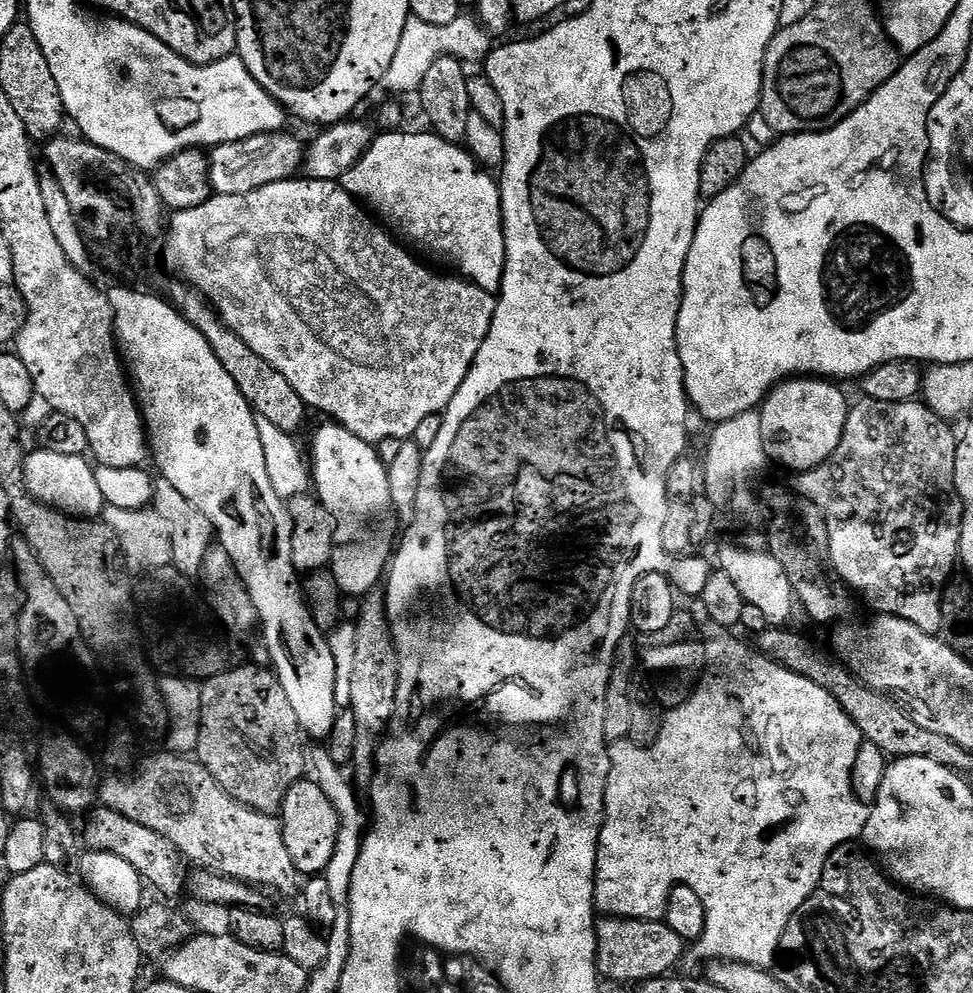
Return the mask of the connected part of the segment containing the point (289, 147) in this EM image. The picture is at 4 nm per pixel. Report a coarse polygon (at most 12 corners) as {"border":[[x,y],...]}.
{"border":[[287,131],[217,144],[211,191],[250,194],[291,180],[305,145]]}

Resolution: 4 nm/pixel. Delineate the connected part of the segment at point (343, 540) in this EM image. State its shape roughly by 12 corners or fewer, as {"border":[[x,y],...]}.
{"border":[[341,424],[312,436],[330,570],[363,598],[394,555],[388,469]]}

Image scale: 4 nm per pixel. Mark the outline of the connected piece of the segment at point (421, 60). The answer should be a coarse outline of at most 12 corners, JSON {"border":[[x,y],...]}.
{"border":[[472,14],[446,26],[409,15],[382,88],[419,93],[438,58],[483,61],[489,33]]}

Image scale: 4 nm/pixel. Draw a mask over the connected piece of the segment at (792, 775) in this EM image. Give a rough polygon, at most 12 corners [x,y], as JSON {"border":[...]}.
{"border":[[713,627],[648,748],[607,745],[597,913],[702,898],[703,962],[776,963],[858,726]]}

